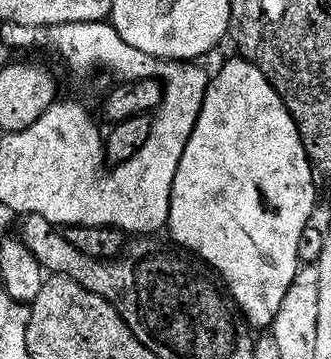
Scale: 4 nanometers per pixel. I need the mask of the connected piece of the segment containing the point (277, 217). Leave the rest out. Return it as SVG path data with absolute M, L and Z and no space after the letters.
M232 57L232 62L227 62L219 70L219 75L210 79L205 96L205 104L201 108L201 116L197 120L197 128L193 128L193 136L189 136L189 144L185 148L185 156L181 156L181 164L177 168L177 176L173 180L173 192L171 193L171 216L169 219L170 241L174 245L190 250L196 258L207 263L216 275L221 279L222 285L228 294L235 299L244 319L252 327L274 327L277 320L277 312L281 312L281 300L285 300L285 292L293 284L295 277L299 275L301 263L297 244L301 244L301 232L312 225L315 214L315 178L312 155L307 153L305 144L299 135L299 125L293 120L291 113L285 108L281 96L265 80L263 73L251 62L244 62L242 58Z

